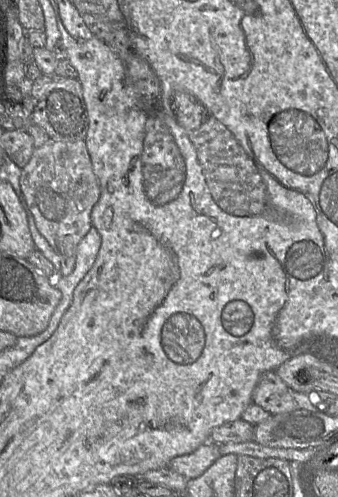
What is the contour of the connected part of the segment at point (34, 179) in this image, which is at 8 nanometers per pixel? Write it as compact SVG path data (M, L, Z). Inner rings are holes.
M49 139L43 146L35 148L31 159L22 168L20 186L38 231L60 258L59 273L62 276L71 274L75 267L77 246L92 227L91 212L100 197L100 186L85 141L63 142Z

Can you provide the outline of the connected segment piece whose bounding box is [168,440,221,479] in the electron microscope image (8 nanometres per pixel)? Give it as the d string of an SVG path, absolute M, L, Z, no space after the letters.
M208 440L192 453L173 458L168 468L192 479L200 476L220 456L219 444Z

